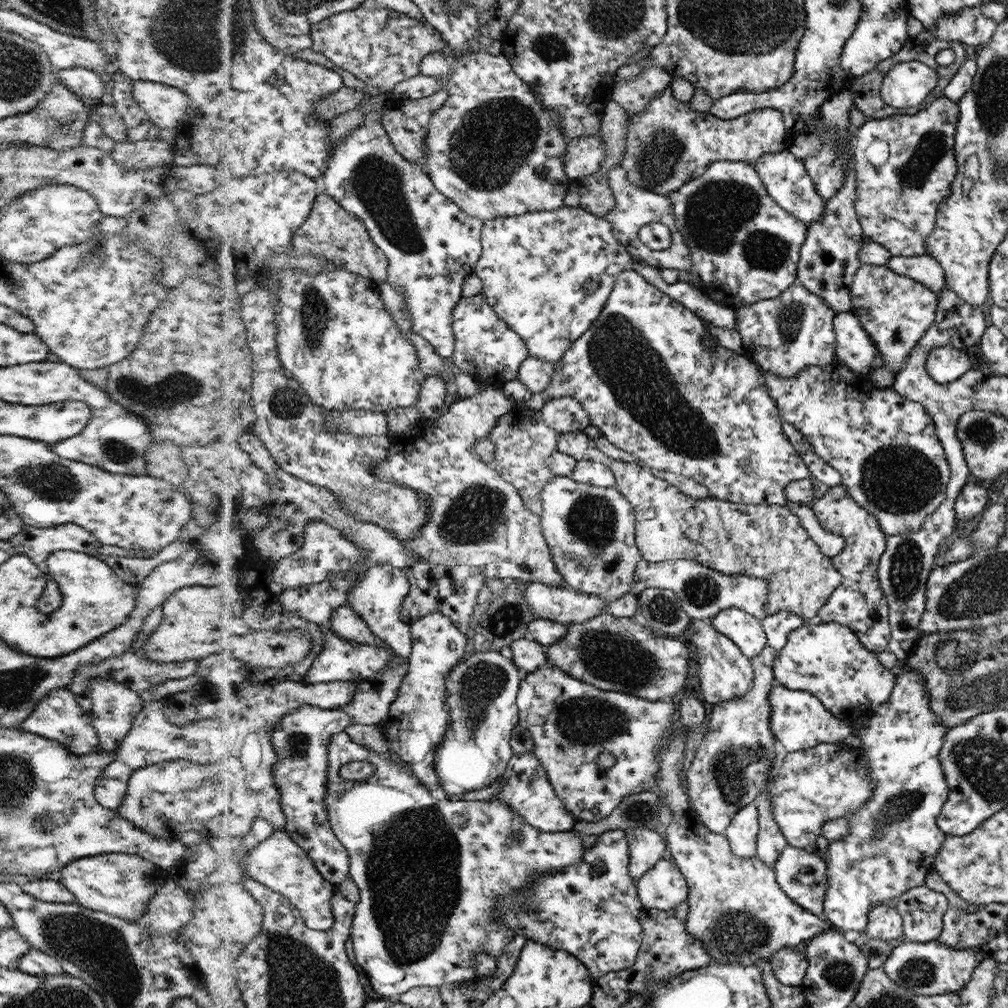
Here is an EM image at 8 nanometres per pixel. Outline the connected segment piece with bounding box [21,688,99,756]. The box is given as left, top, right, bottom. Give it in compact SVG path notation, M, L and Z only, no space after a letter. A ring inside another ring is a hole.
M68 688L49 691L36 705L34 712L21 724L21 728L26 732L58 741L74 754L84 756L99 748L99 736L90 714L79 706L74 693Z

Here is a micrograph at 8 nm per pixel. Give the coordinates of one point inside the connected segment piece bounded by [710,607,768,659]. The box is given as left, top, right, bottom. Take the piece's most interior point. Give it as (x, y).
(747, 631)

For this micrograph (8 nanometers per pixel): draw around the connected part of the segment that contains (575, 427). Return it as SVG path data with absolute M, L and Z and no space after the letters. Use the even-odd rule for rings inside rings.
M570 396L549 400L540 412L544 422L556 430L560 436L584 431L591 424L587 410L578 404L578 400Z

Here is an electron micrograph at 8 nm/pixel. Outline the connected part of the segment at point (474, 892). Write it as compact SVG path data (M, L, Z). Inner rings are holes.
M346 731L334 735L330 745L327 805L333 829L352 857L352 879L361 893L353 926L357 964L369 976L375 992L395 1002L414 988L442 987L476 979L475 956L487 952L497 959L515 936L503 919L496 918L496 911L513 908L502 904L504 898L519 892L532 893L540 875L569 869L585 855L575 830L558 833L538 830L500 799L436 800L420 783L407 759L391 759L370 750L354 742ZM356 760L370 762L376 771L366 780L344 780L340 776L342 766Z

